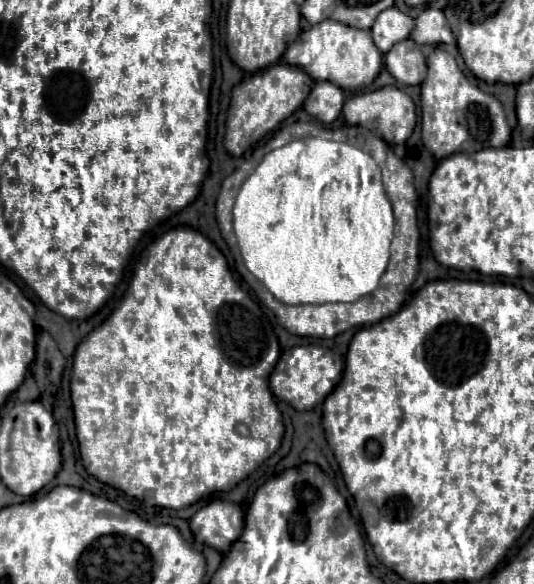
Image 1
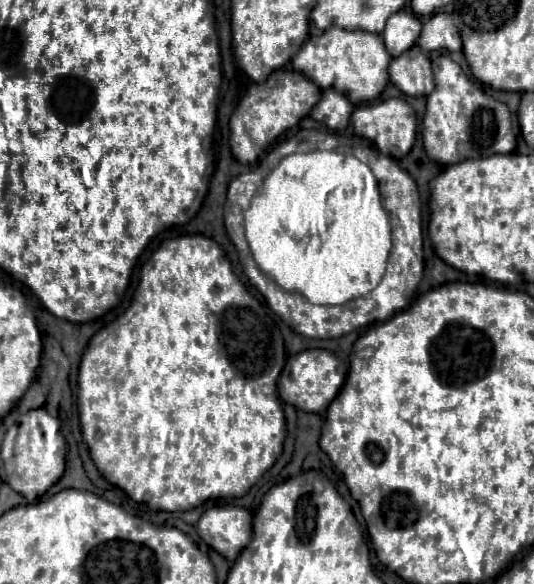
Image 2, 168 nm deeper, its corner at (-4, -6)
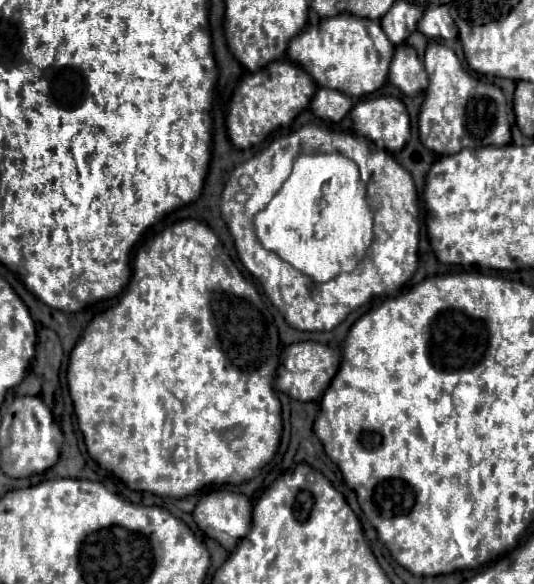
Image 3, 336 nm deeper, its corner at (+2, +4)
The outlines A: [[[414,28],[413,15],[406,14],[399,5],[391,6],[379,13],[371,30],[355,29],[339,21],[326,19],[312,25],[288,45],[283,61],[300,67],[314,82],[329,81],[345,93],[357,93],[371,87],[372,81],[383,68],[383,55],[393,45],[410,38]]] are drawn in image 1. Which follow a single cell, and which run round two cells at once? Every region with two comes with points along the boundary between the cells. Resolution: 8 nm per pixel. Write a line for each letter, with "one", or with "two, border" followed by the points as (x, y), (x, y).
A: two, border (370, 30), (372, 43), (382, 55)

